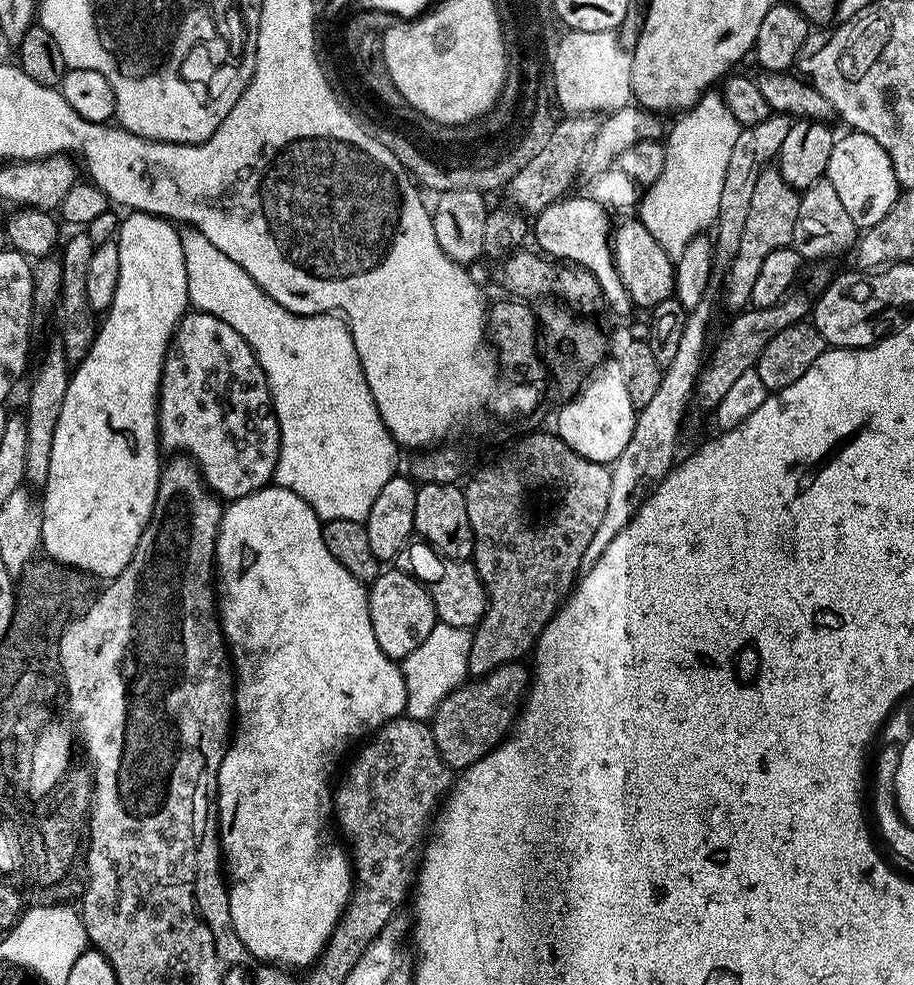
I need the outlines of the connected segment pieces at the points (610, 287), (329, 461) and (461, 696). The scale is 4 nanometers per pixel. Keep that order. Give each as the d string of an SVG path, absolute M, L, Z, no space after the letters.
M588 194L576 195L569 195L546 206L546 210L542 210L534 217L534 240L536 236L537 244L535 247L557 261L585 268L598 282L603 303L608 303L618 315L628 316L634 312L634 305L616 269L610 224L608 226L609 209Z
M242 270L240 272L240 308L244 308L244 312L248 312L248 308L252 308L252 304L256 304L256 316L260 316L260 328L256 328L256 332L244 332L242 338L246 338L253 354L256 355L256 361L266 374L268 389L272 391L272 408L276 411L280 427L280 453L276 463L275 483L279 487L298 494L298 498L305 500L315 510L321 521L359 520L363 522L367 520L370 506L374 506L374 498L378 498L382 486L386 486L386 482L390 482L390 478L397 475L396 452L398 453L398 445L395 438L388 433L387 426L384 425L378 414L378 406L374 402L372 391L366 382L366 374L362 370L362 362L358 358L358 350L354 346L354 338L351 330L348 329L348 322L339 315L330 312L314 314L313 316L294 314L290 310L278 306L278 302L274 302L274 298L267 296L262 289L258 292L252 292L253 284L255 282L250 278L250 274L246 274L246 270Z
M517 662L498 666L498 670L490 670L490 674L469 679L438 706L430 721L430 735L449 768L463 770L486 758L512 731L530 687L530 668L526 665Z

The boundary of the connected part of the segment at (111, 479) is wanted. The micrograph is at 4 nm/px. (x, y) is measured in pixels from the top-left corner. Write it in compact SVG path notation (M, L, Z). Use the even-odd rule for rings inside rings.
M129 211L127 215L125 220L123 217L119 221L118 231L114 237L118 246L118 262L120 263L118 266L118 290L114 290L114 302L108 311L103 313L102 319L99 321L96 337L86 358L71 369L66 398L63 399L62 412L58 417L57 429L54 431L48 482L42 488L44 500L42 499L43 516L41 518L40 543L43 551L48 551L45 553L60 564L69 564L72 568L80 568L97 578L103 578L103 576L114 578L118 574L122 574L122 570L126 570L130 558L134 558L134 550L142 538L142 530L146 530L152 517L162 475L162 459L160 460L162 449L158 443L156 422L156 410L160 406L160 379L164 373L164 359L168 348L172 345L172 336L184 313L190 308L187 294L186 262L180 241L181 229L173 221L164 220L161 216L154 214Z

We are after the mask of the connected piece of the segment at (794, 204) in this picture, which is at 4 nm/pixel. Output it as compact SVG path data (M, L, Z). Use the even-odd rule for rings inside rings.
M769 166L758 174L754 194L750 201L750 215L746 218L746 227L742 234L742 242L738 246L738 254L734 254L732 263L727 265L724 276L724 304L729 313L743 312L752 303L754 281L762 270L762 262L774 250L789 247L794 238L794 222L798 222L798 206L800 192L782 178L779 167Z

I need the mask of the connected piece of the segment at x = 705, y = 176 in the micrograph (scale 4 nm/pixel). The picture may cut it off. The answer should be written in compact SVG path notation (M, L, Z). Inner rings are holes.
M709 90L703 98L687 112L675 117L676 125L669 127L663 141L665 165L656 181L647 185L638 203L638 219L646 230L657 239L659 246L670 257L677 258L686 248L687 243L700 233L707 233L718 218L718 202L722 199L722 181L726 179L726 166L730 163L730 153L734 150L734 142L738 142L738 134L742 125L730 114L730 106L726 106L724 97L719 91Z

